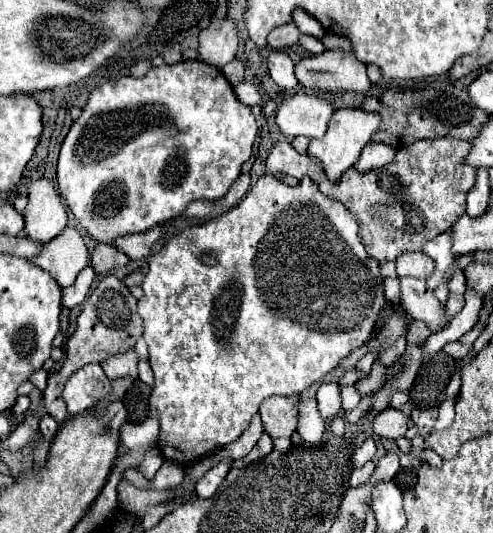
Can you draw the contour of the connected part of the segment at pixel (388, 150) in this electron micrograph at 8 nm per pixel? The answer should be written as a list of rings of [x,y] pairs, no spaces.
[[[371,142],[369,146],[365,146],[365,150],[361,152],[361,158],[357,162],[357,168],[363,170],[375,170],[379,166],[389,164],[395,158],[397,148],[385,142]]]

